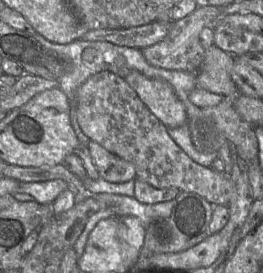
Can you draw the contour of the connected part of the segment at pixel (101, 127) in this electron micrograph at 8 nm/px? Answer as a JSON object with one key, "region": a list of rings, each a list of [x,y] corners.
{"region":[[[110,71],[89,77],[77,92],[76,115],[82,132],[91,141],[135,166],[135,179],[157,189],[175,187],[181,192],[195,193],[212,205],[228,205],[233,193],[230,173],[216,172],[194,162],[170,137],[167,127],[150,112],[125,78]]]}

